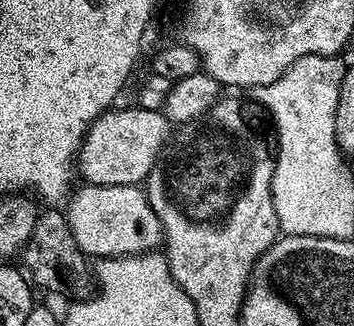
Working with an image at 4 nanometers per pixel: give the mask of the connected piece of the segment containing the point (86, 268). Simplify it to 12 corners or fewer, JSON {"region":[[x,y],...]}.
{"region":[[43,211],[20,260],[74,302],[95,295],[91,261],[61,211]]}

